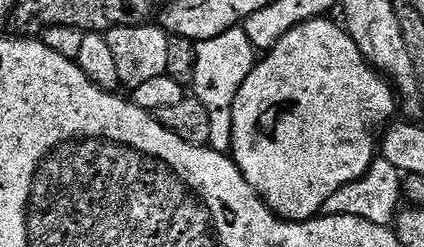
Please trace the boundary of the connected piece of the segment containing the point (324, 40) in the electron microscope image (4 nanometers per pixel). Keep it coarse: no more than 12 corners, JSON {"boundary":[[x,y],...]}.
{"boundary":[[331,19],[256,62],[230,154],[316,216],[376,162],[395,88]]}

